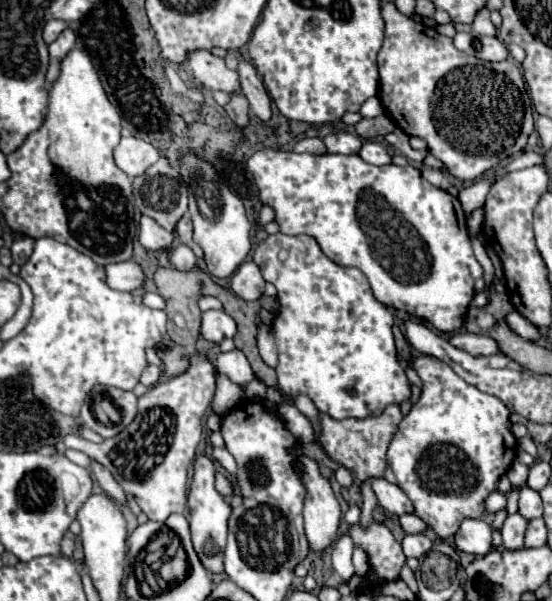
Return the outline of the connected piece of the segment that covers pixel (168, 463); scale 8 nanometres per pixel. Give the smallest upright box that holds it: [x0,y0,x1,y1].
[64,355,216,523]

